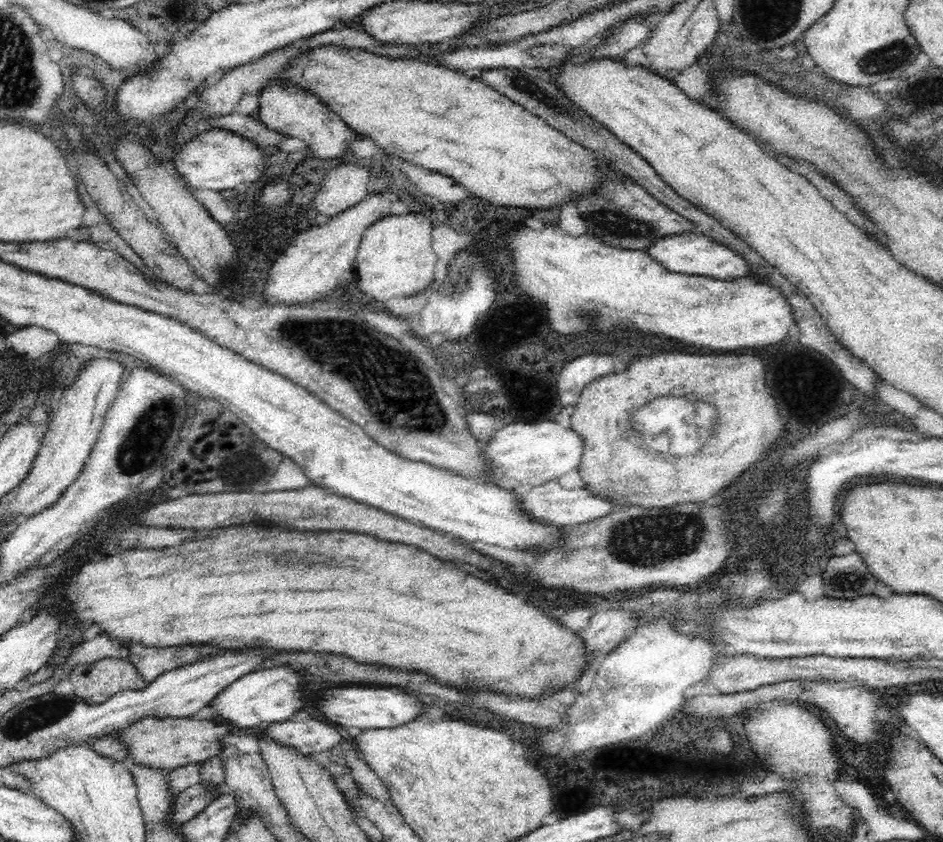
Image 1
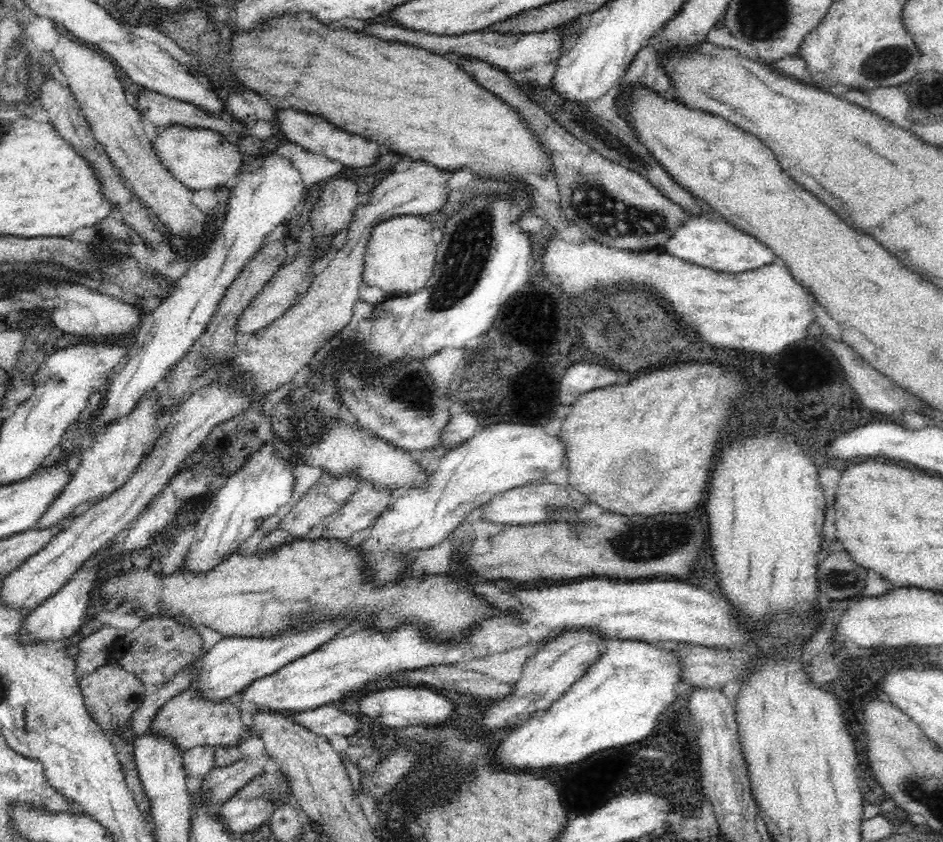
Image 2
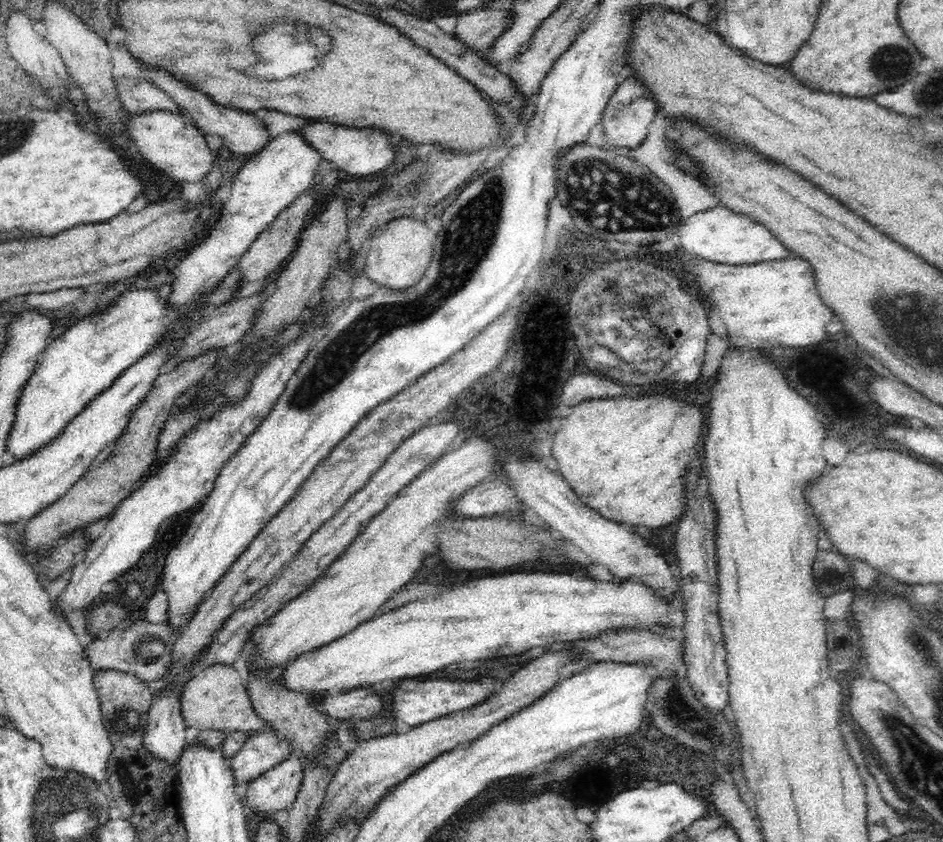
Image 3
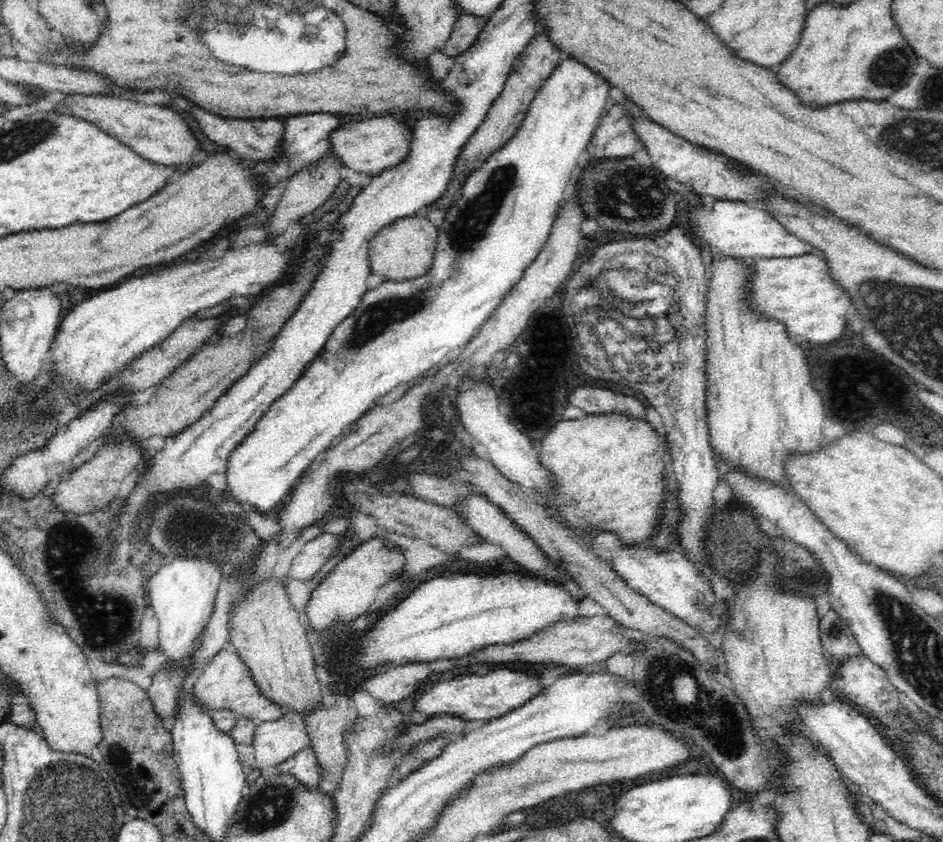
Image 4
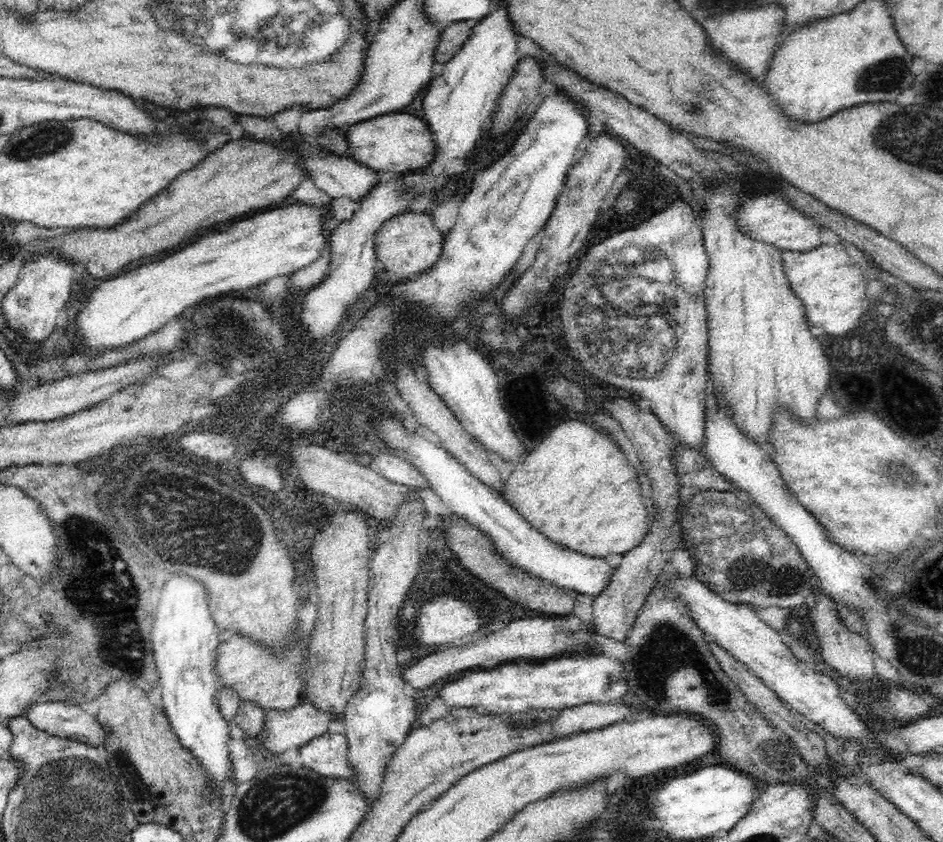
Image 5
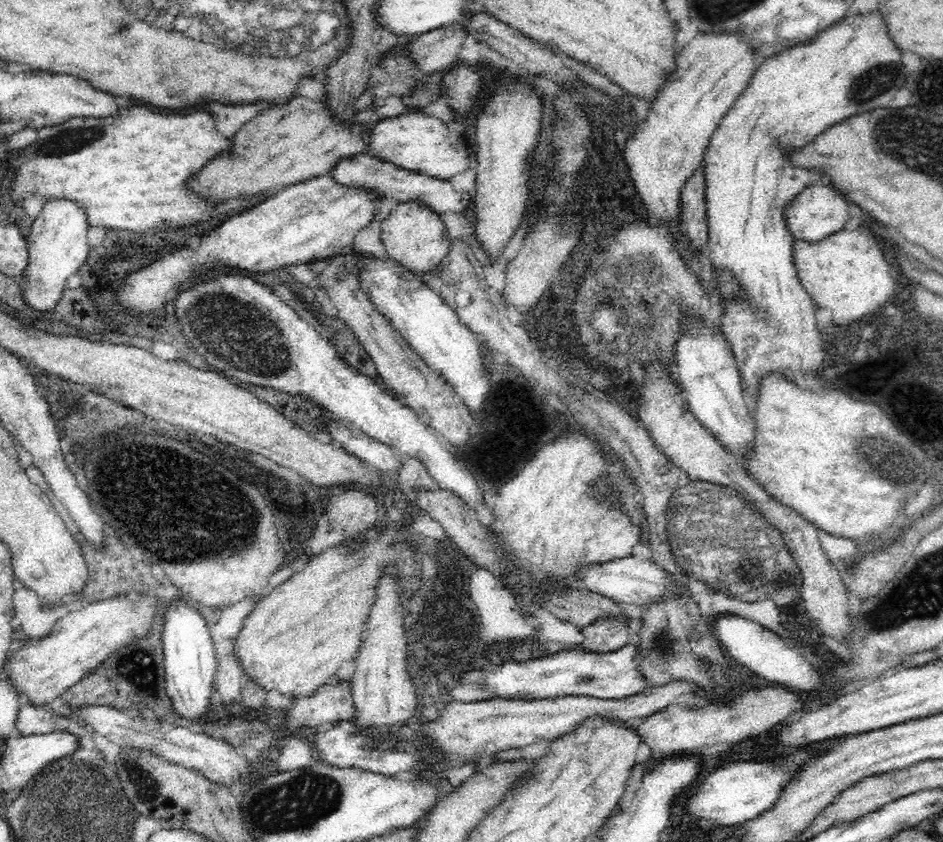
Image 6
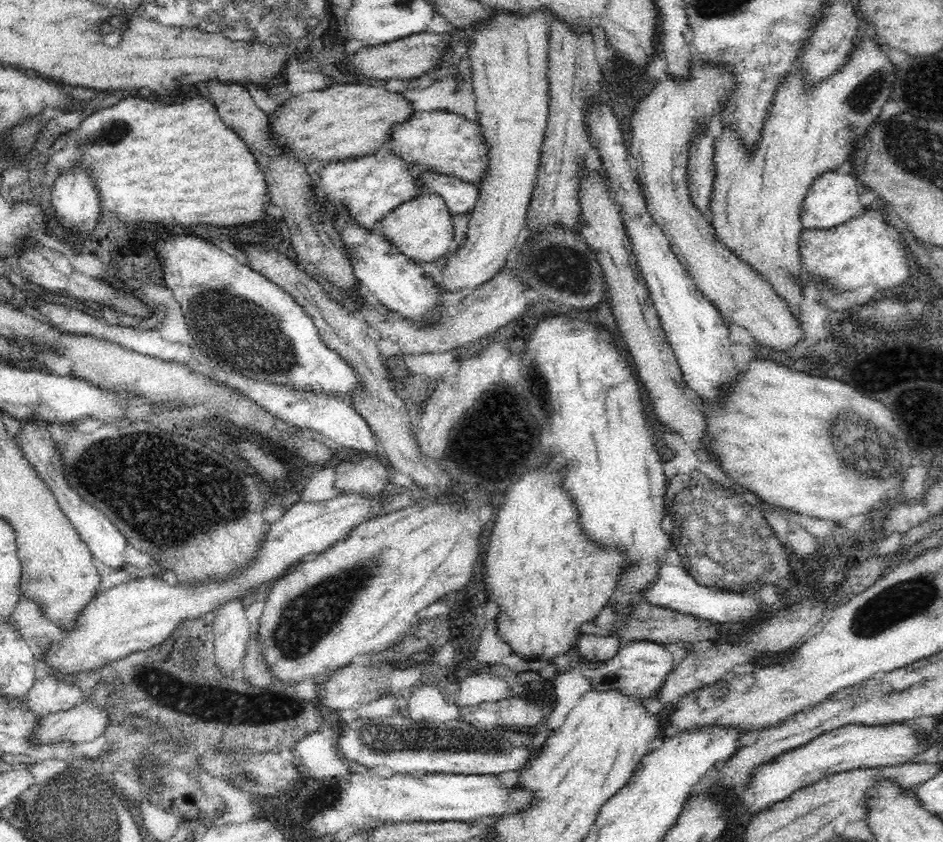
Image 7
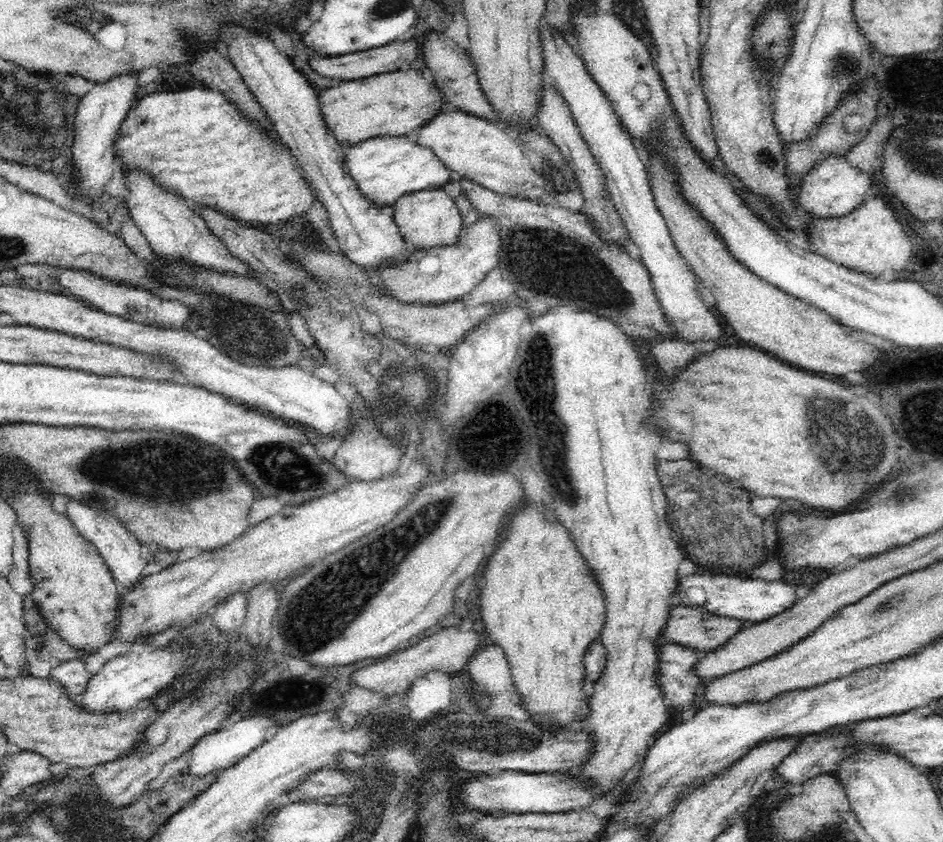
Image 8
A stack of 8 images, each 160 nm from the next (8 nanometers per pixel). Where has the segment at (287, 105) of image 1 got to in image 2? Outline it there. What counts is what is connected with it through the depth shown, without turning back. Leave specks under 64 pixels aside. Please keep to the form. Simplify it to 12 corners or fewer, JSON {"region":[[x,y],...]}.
{"region":[[275,109],[280,132],[342,166],[374,164],[378,143],[294,109]]}

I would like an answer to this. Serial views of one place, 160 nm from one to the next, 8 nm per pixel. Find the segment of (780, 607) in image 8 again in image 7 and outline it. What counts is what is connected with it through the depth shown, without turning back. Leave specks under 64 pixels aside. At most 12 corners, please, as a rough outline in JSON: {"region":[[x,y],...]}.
{"region":[[662,566],[642,602],[712,623],[740,623],[760,604]]}

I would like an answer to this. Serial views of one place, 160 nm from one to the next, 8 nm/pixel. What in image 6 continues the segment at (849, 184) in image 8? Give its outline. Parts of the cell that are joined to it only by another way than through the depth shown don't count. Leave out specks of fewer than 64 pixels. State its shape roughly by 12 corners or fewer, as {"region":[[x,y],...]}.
{"region":[[807,186],[789,206],[796,240],[818,242],[848,222],[844,191]]}

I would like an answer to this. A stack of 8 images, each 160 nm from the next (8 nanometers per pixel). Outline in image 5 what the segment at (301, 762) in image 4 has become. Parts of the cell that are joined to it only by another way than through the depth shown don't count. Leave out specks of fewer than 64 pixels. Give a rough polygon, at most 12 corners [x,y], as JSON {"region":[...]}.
{"region":[[322,734],[299,748],[302,766],[348,778],[345,734]]}

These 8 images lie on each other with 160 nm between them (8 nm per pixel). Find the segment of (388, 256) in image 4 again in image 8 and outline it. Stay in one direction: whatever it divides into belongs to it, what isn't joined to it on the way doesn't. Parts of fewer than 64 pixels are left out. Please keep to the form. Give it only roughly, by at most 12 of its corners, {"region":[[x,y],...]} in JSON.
{"region":[[442,187],[404,194],[393,219],[409,247],[452,246],[464,228]]}

